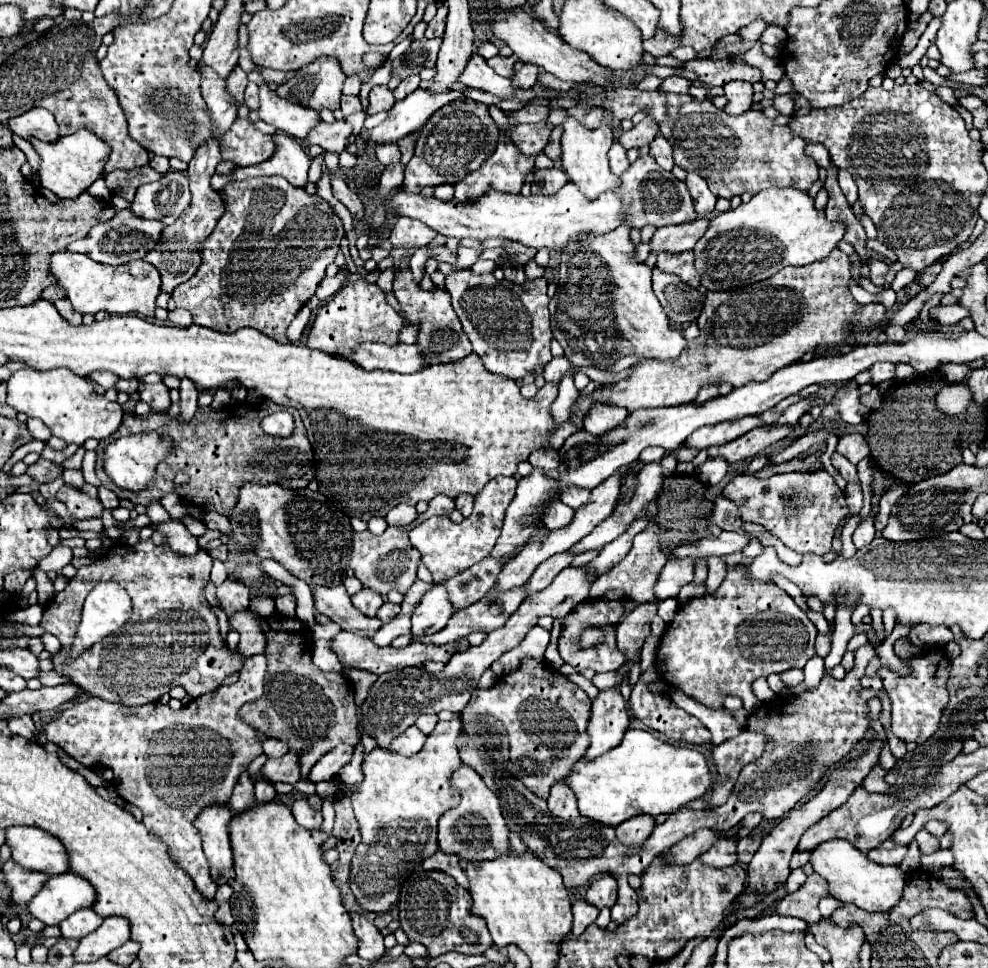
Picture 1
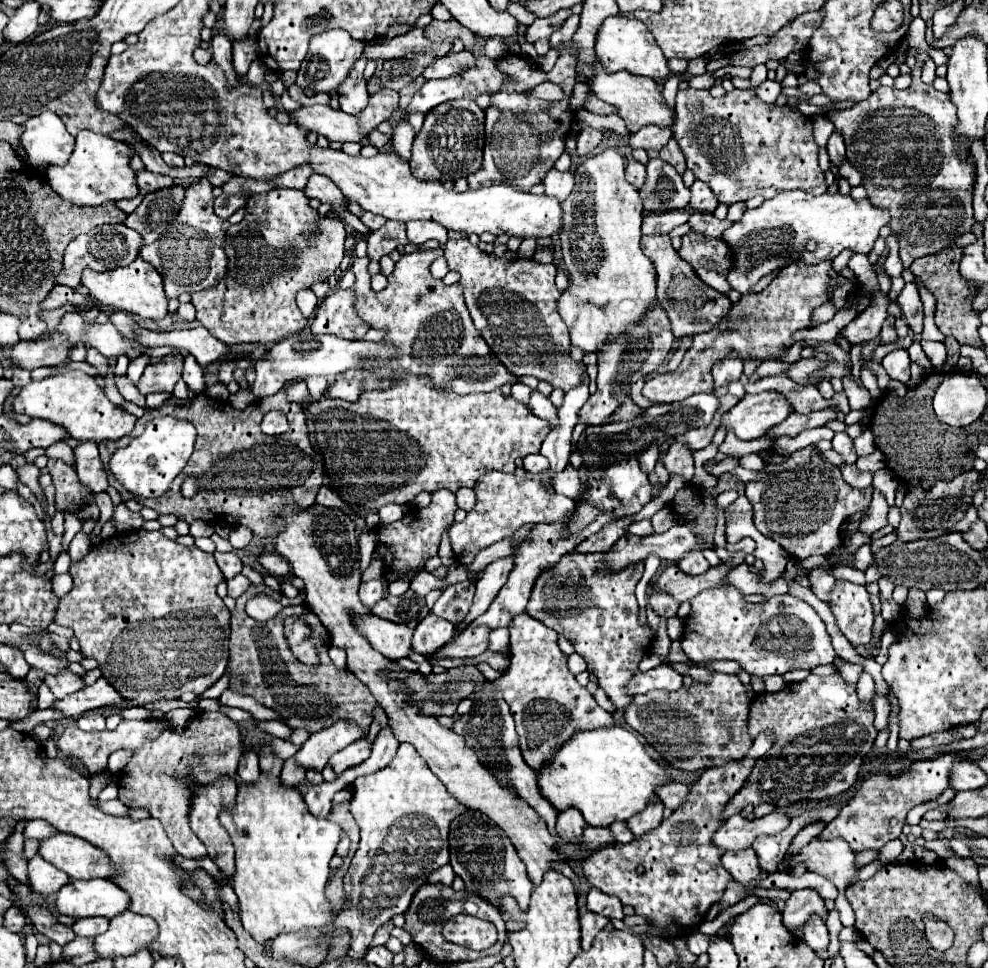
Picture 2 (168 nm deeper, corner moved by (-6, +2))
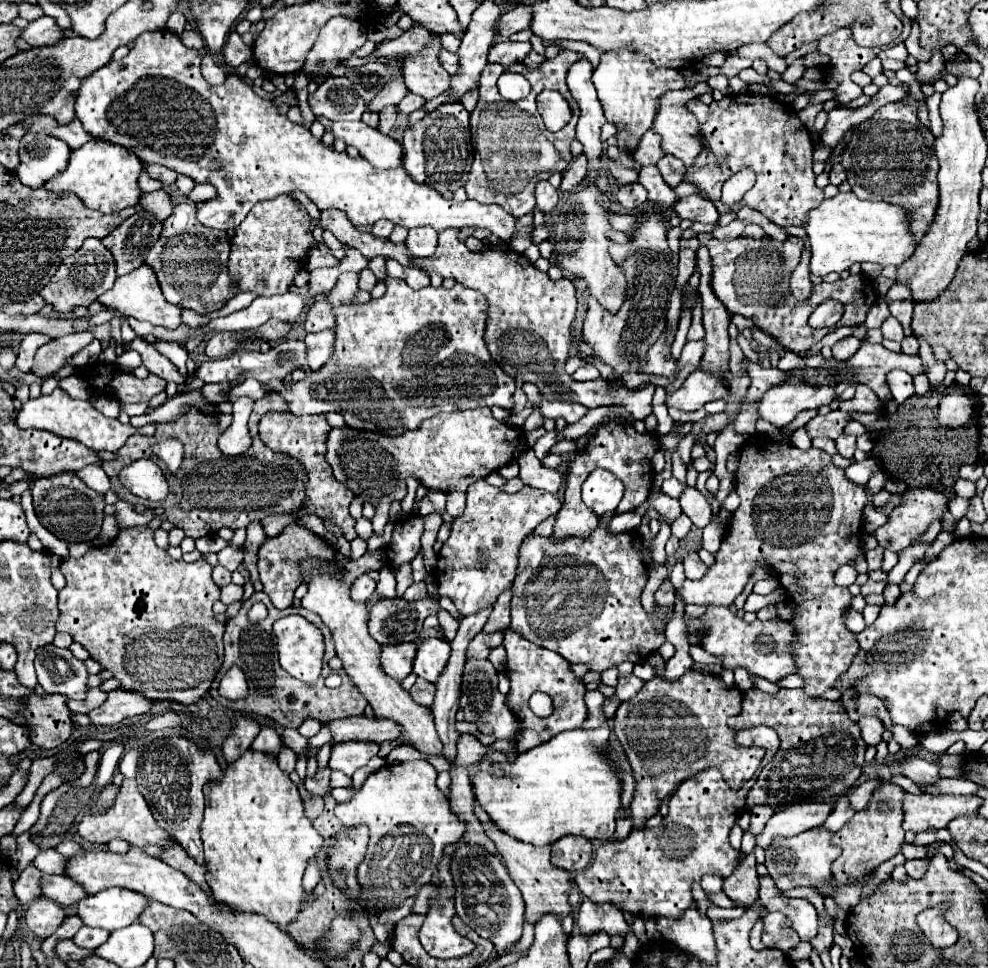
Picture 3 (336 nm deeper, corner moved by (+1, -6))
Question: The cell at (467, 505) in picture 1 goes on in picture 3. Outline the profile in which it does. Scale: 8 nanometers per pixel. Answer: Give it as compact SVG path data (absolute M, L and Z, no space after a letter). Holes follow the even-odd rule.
M449 492L447 494L447 514L457 518L465 510L465 492Z

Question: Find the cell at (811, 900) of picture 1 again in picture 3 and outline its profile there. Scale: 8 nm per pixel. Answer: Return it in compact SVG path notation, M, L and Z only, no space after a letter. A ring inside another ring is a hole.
M769 912L763 916L763 944L777 944L783 952L793 948L799 942L795 930L791 930L787 916L781 912Z

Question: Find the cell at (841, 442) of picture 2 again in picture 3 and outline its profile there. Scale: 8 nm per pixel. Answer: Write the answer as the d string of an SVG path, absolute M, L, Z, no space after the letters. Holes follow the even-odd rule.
M843 434L841 438L837 438L835 442L837 442L837 450L839 450L839 454L841 456L845 456L845 458L853 458L853 452L855 452L855 436L849 436L849 434Z

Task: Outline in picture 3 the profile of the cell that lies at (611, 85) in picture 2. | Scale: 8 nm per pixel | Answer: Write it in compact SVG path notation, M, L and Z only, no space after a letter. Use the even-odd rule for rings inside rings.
M673 90L661 98L659 112L655 116L653 132L663 136L663 152L683 160L685 168L695 164L695 156L703 150L703 136L699 122L687 110L687 104L695 98L693 90Z

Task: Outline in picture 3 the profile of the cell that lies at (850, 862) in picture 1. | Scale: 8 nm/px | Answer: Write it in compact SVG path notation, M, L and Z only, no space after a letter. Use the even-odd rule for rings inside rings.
M811 828L801 832L799 836L775 840L771 848L765 850L765 866L769 876L775 880L781 892L797 888L797 886L815 886L817 882L831 880L831 862L839 856L839 848L831 844L831 832L825 828Z

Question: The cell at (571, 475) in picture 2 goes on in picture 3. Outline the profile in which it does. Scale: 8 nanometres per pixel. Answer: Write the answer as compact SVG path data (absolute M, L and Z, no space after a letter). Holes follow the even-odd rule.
M529 448L527 454L519 456L519 466L521 466L521 472L519 472L519 478L523 480L523 484L531 486L531 488L539 488L539 490L547 490L551 494L557 494L565 476L559 474L557 470L551 470L551 468L545 468L541 466L541 460L537 460L533 448Z

